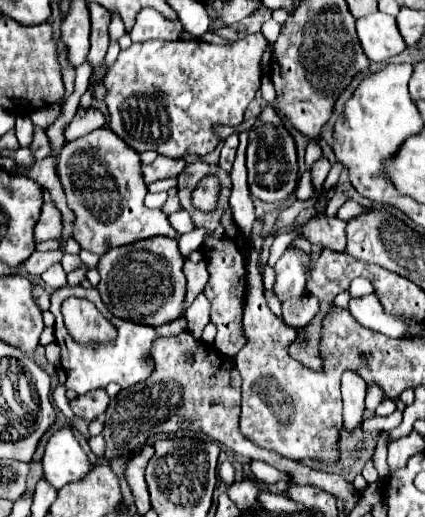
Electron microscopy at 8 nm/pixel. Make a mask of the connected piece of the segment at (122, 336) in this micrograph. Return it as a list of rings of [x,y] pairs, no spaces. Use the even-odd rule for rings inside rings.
[[[63,286],[59,290],[55,290],[51,294],[51,312],[55,314],[55,338],[57,344],[61,348],[61,366],[67,374],[67,382],[65,386],[69,390],[75,390],[77,394],[87,394],[91,390],[97,388],[105,388],[107,384],[115,382],[121,388],[129,388],[137,382],[143,382],[149,378],[149,374],[153,372],[153,360],[147,360],[151,354],[151,344],[157,338],[155,328],[147,328],[143,324],[131,324],[127,320],[119,320],[115,316],[111,316],[111,312],[107,312],[105,304],[101,302],[101,296],[97,292],[97,288],[83,288],[83,286]],[[75,296],[75,298],[87,298],[91,300],[97,310],[117,328],[117,338],[111,344],[97,344],[97,346],[83,346],[79,342],[75,342],[67,332],[63,316],[61,316],[61,304],[65,298]]]

